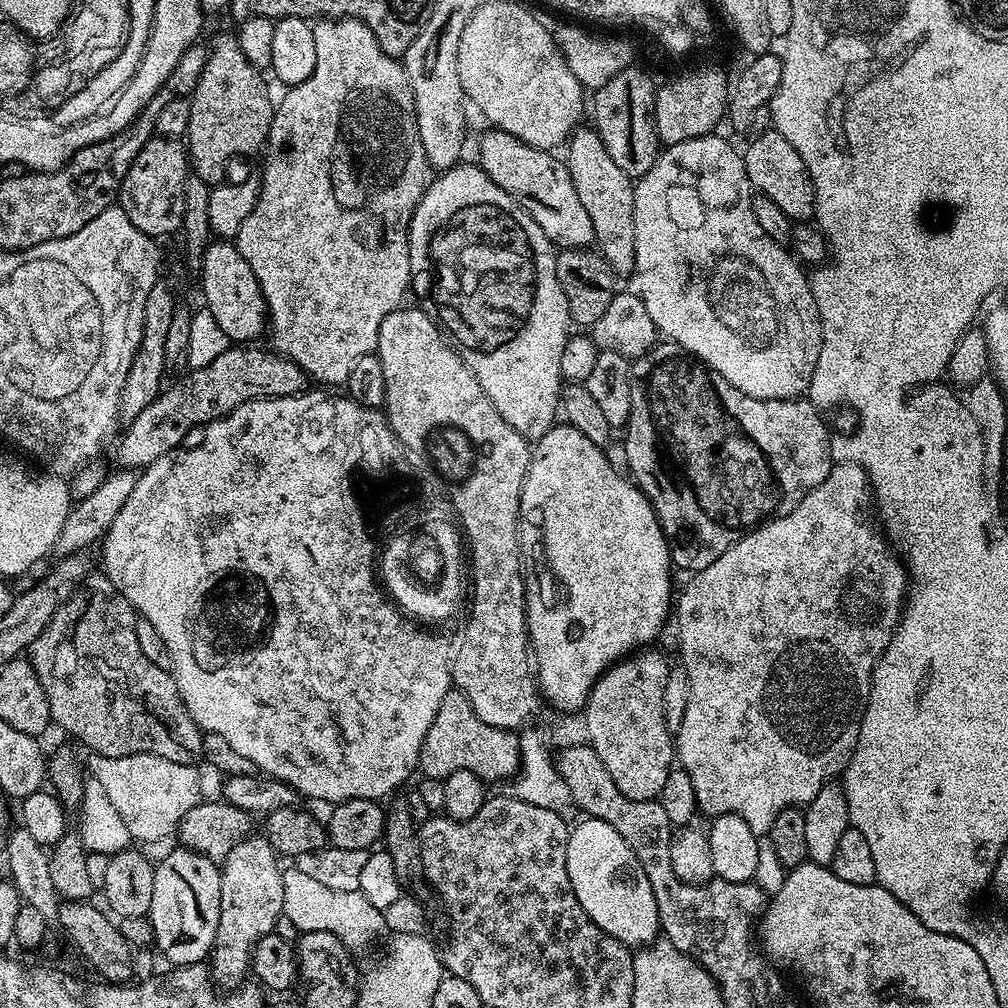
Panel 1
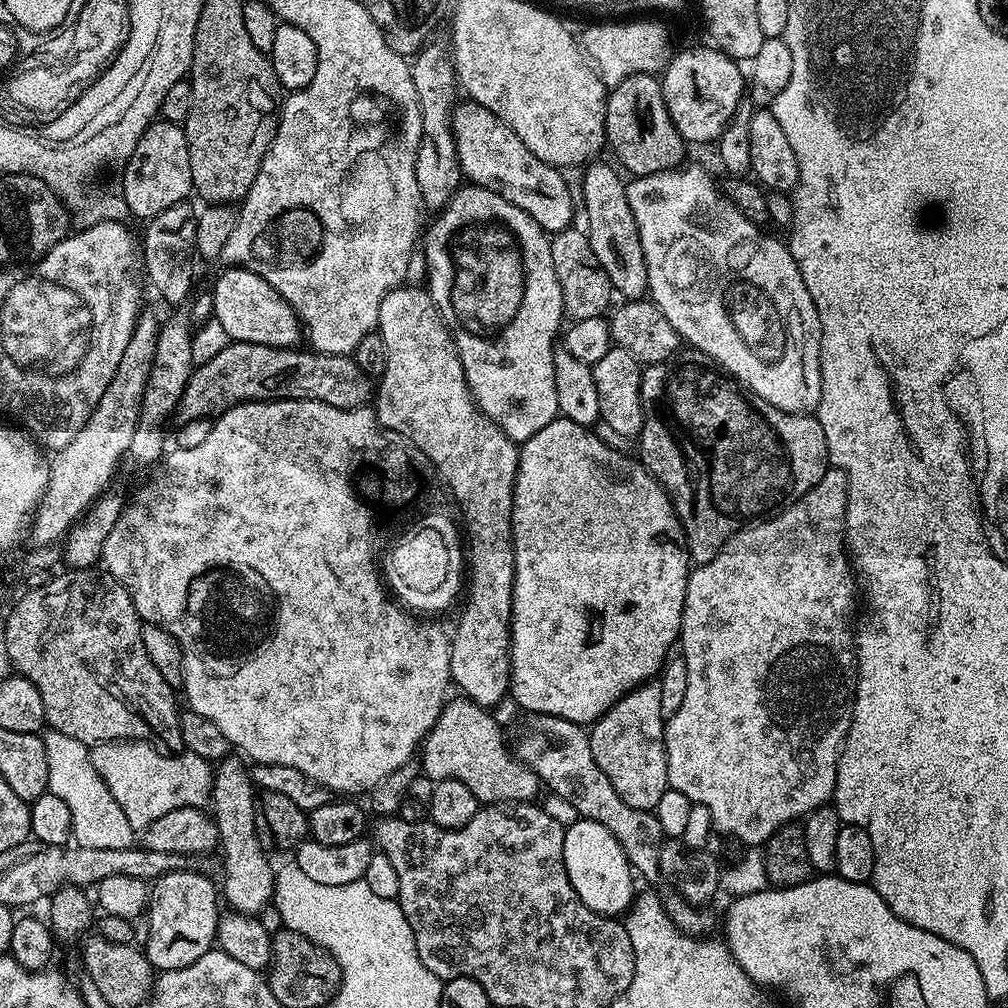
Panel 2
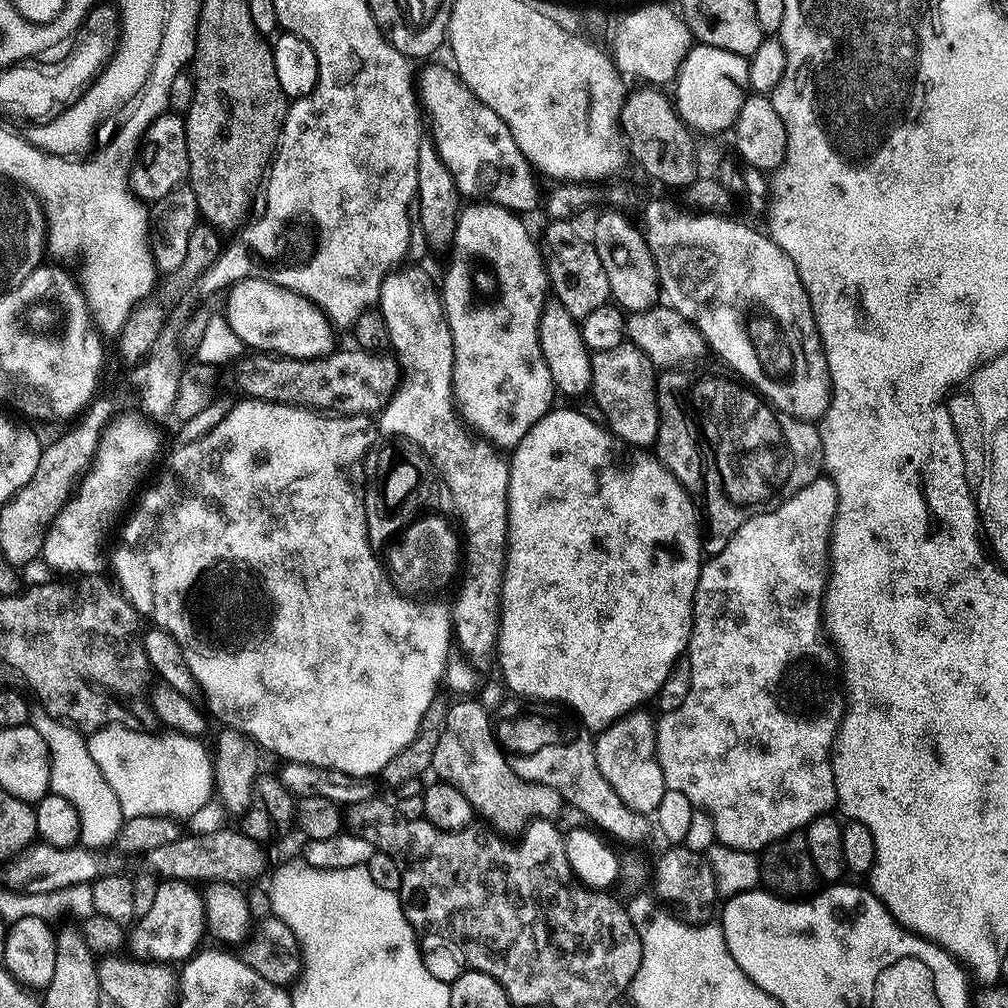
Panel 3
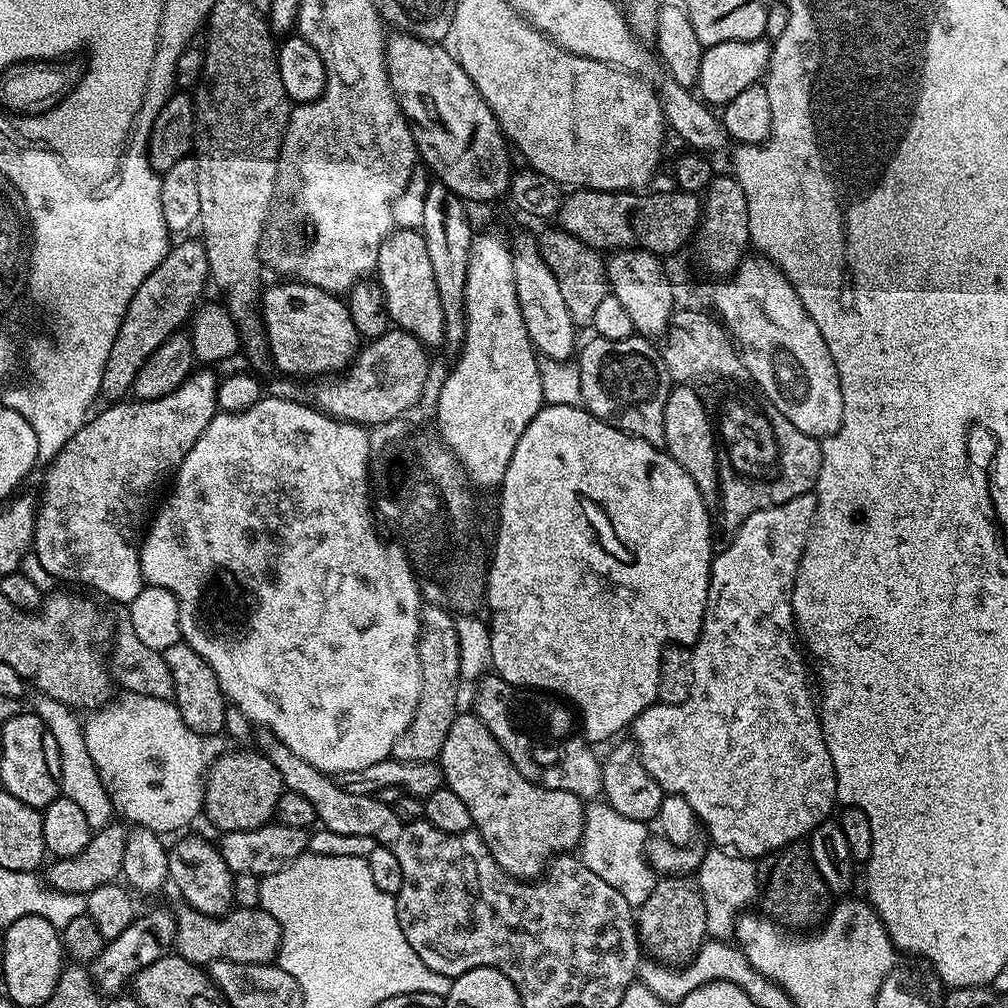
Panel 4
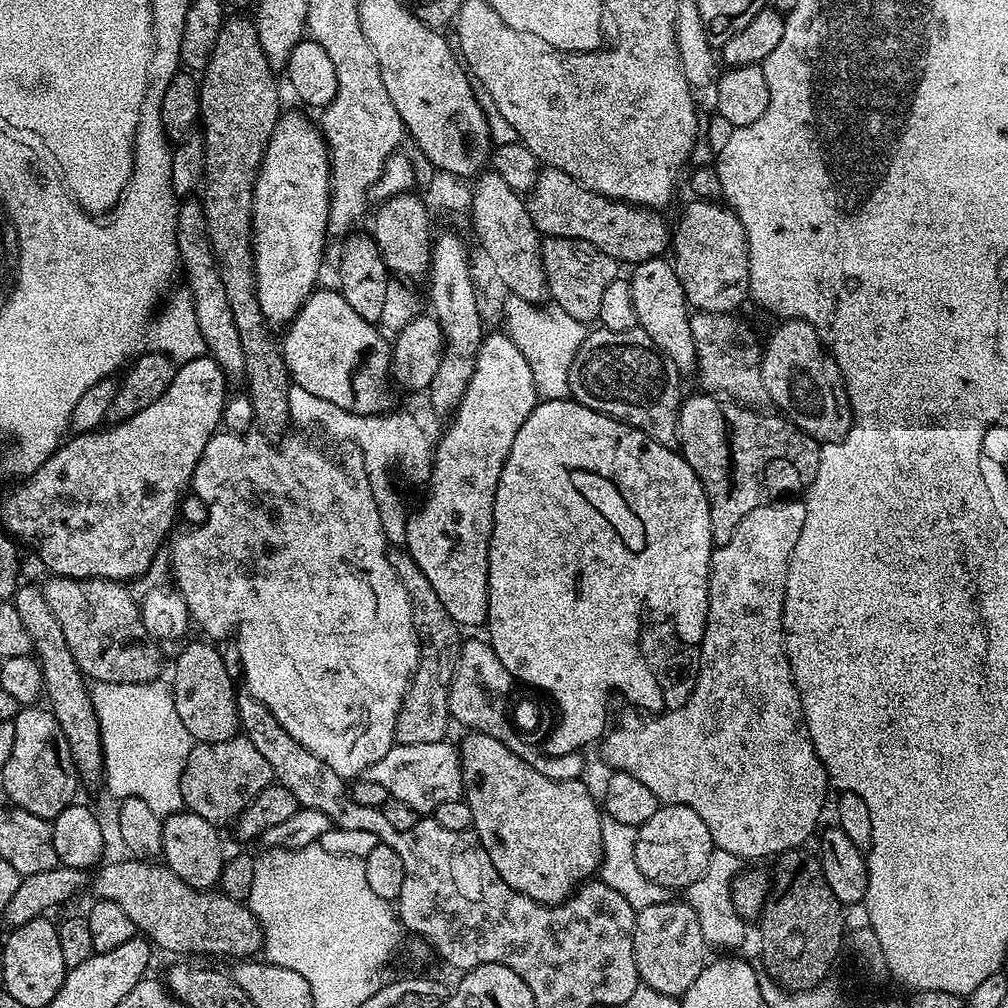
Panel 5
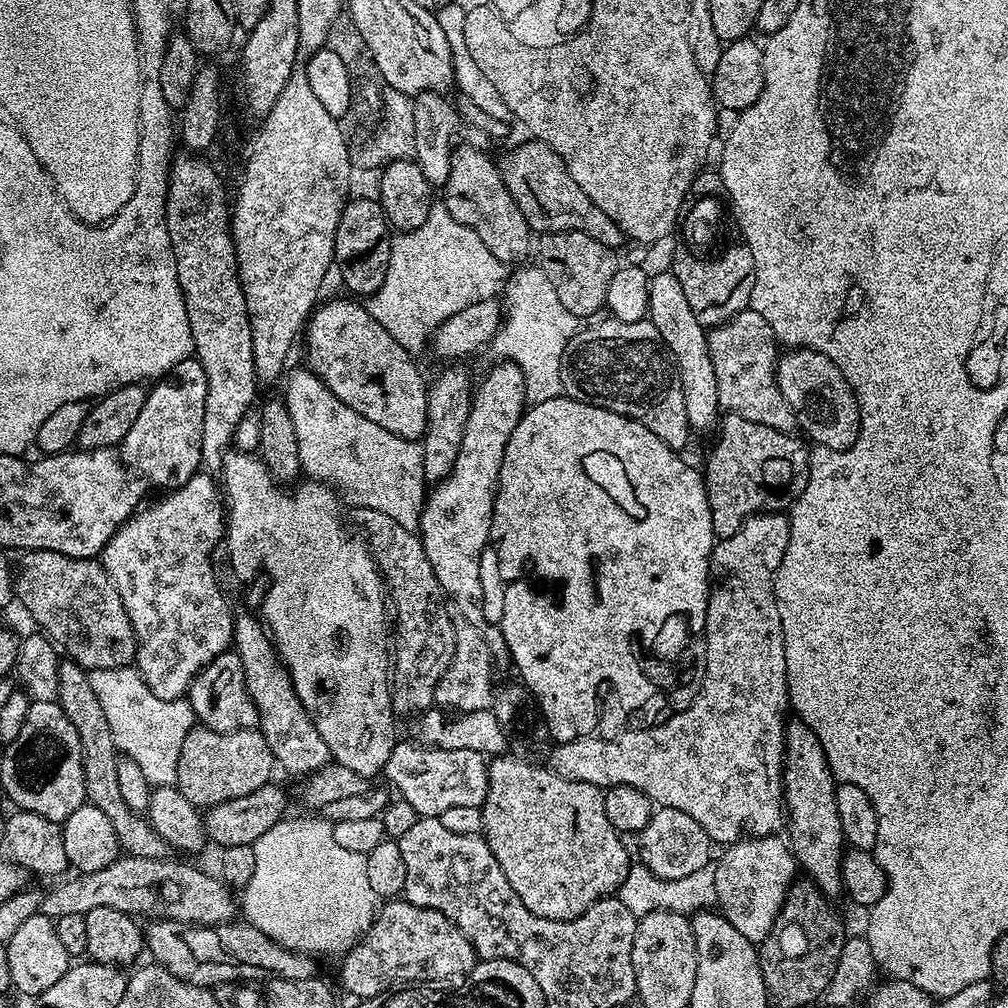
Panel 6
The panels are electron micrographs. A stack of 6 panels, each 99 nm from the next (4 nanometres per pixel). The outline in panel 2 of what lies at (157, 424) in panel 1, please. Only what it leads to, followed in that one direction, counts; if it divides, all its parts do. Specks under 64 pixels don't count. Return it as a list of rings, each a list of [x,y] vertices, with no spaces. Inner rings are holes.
[[[241,340],[229,342],[222,350],[222,354],[214,354],[214,358],[210,358],[210,362],[199,365],[199,367],[193,371],[189,381],[186,382],[185,390],[180,401],[177,402],[174,420],[177,420],[180,424],[188,424],[191,420],[204,420],[207,416],[209,416],[209,418],[218,417],[226,410],[230,410],[239,404],[248,404],[252,400],[309,400],[310,402],[326,402],[326,406],[338,406],[339,408],[362,408],[373,399],[373,381],[360,369],[360,367],[358,367],[358,365],[356,365],[355,359],[353,359],[352,356],[326,356],[321,352],[314,352],[311,350],[299,352],[300,350],[301,349],[296,346],[290,348],[271,348],[270,346],[262,346],[261,344],[255,344],[254,342],[242,342]]]

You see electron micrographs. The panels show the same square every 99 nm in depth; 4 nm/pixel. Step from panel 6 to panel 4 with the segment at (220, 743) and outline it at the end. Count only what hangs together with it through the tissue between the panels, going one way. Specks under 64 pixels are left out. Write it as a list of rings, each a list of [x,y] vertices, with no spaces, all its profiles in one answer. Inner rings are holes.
[[[259,750],[228,752],[211,761],[204,782],[203,815],[221,833],[254,830],[269,823],[276,815],[280,796],[286,791],[282,774],[274,770],[274,762]]]

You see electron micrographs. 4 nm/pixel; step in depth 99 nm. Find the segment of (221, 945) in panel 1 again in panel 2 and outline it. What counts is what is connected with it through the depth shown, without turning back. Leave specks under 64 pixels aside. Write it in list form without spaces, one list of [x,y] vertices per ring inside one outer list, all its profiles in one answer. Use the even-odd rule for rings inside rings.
[[[230,754],[226,759],[219,761],[214,770],[212,795],[210,797],[212,817],[216,822],[220,836],[220,850],[224,852],[224,888],[222,884],[222,894],[225,903],[233,911],[241,915],[257,915],[267,905],[269,905],[275,895],[275,869],[272,868],[263,848],[263,841],[257,834],[256,818],[258,815],[258,800],[256,788],[252,782],[251,773],[243,759],[238,760],[234,754]]]

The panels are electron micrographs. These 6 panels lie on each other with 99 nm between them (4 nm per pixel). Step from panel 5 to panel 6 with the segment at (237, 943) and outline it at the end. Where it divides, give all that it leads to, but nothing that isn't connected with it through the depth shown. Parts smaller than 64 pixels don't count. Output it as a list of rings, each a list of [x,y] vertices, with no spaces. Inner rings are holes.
[[[123,855],[102,870],[79,873],[74,878],[61,881],[58,888],[43,895],[39,913],[56,919],[63,915],[83,916],[101,906],[122,910],[128,915],[139,915],[157,906],[158,902],[170,906],[169,915],[175,920],[190,924],[213,925],[231,921],[238,908],[228,898],[229,891],[215,876],[207,876],[190,864],[182,864],[173,858],[142,858]]]

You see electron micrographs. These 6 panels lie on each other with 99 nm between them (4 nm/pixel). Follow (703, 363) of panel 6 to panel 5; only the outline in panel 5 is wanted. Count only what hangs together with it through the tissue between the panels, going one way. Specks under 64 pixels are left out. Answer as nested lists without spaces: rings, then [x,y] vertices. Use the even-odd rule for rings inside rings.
[[[664,258],[642,261],[631,269],[628,280],[630,298],[634,302],[634,314],[639,331],[647,334],[669,364],[676,367],[681,377],[688,378],[696,371],[694,336],[690,334],[690,308],[684,291],[678,282],[678,274]]]

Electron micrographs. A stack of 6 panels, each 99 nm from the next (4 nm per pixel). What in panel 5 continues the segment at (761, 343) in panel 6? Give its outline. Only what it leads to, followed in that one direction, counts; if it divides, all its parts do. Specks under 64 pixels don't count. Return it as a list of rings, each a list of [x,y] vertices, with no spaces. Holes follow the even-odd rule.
[[[697,312],[690,315],[690,334],[694,336],[694,350],[696,351],[695,379],[700,379],[700,384],[705,393],[715,394],[721,398],[731,398],[737,404],[745,406],[760,406],[765,403],[768,391],[762,382],[760,373],[760,357],[762,344],[756,341],[756,332],[744,320],[739,320],[736,314],[727,312]]]

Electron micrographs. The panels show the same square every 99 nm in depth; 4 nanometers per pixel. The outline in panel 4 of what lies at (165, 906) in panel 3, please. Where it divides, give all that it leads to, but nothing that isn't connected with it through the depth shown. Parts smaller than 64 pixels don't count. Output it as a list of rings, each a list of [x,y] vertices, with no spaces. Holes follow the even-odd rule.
[[[148,912],[137,915],[136,920],[118,934],[118,938],[105,943],[102,954],[91,961],[90,971],[92,979],[101,993],[116,994],[119,988],[127,989],[130,981],[135,978],[150,962],[154,962],[160,956],[171,953],[175,942],[176,917],[168,912]]]

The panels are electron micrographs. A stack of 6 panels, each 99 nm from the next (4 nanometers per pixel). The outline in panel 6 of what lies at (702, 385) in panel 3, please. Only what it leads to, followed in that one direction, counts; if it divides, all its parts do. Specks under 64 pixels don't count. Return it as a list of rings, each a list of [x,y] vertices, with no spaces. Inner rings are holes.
[[[725,415],[719,421],[719,432],[720,437],[708,456],[708,465],[702,468],[702,475],[704,488],[708,492],[712,530],[717,537],[723,538],[735,534],[752,516],[761,512],[780,512],[792,505],[808,485],[810,459],[808,460],[809,445],[799,435],[779,432],[741,416]]]

